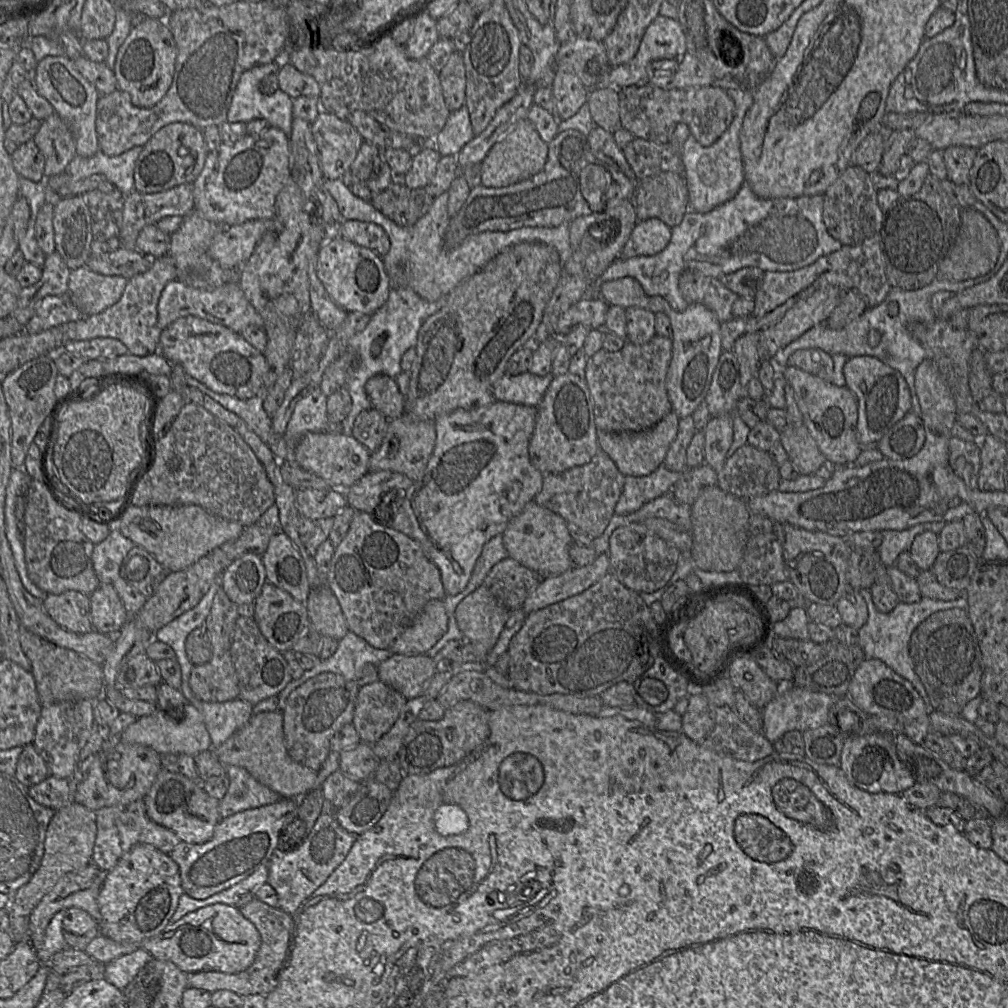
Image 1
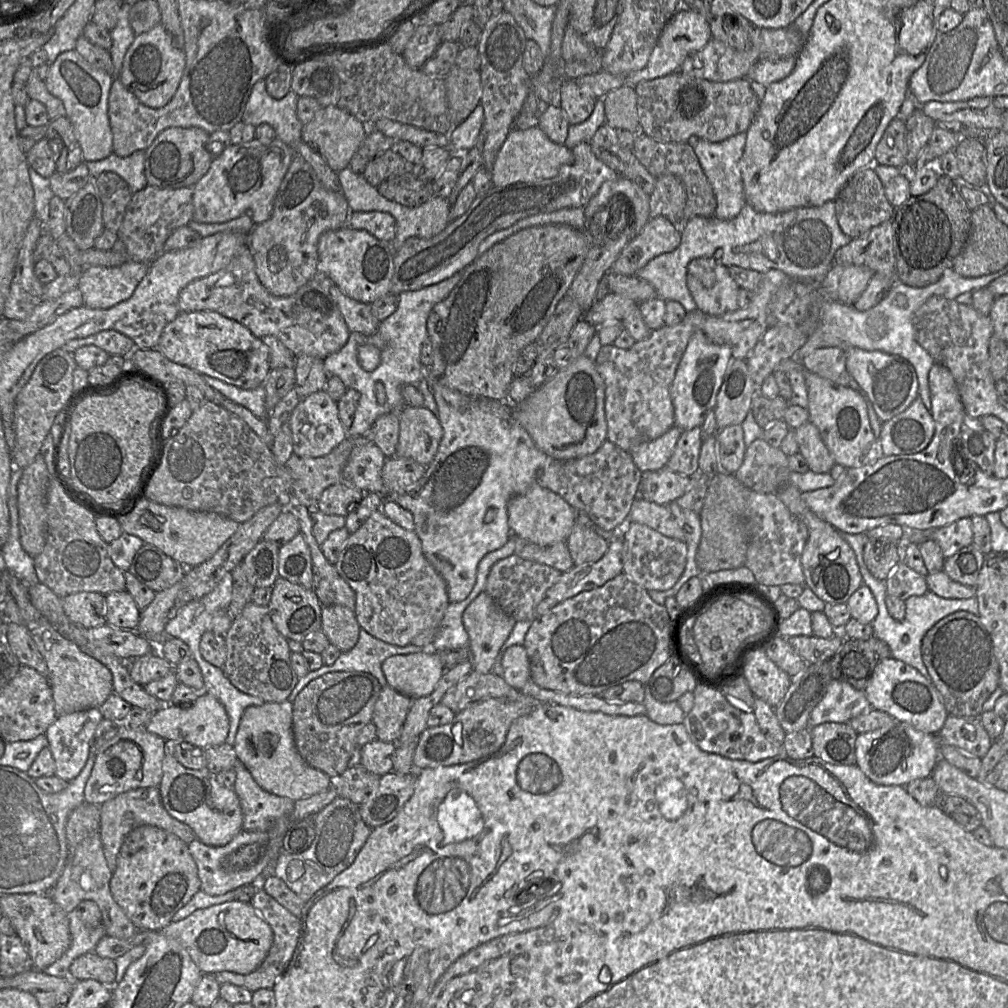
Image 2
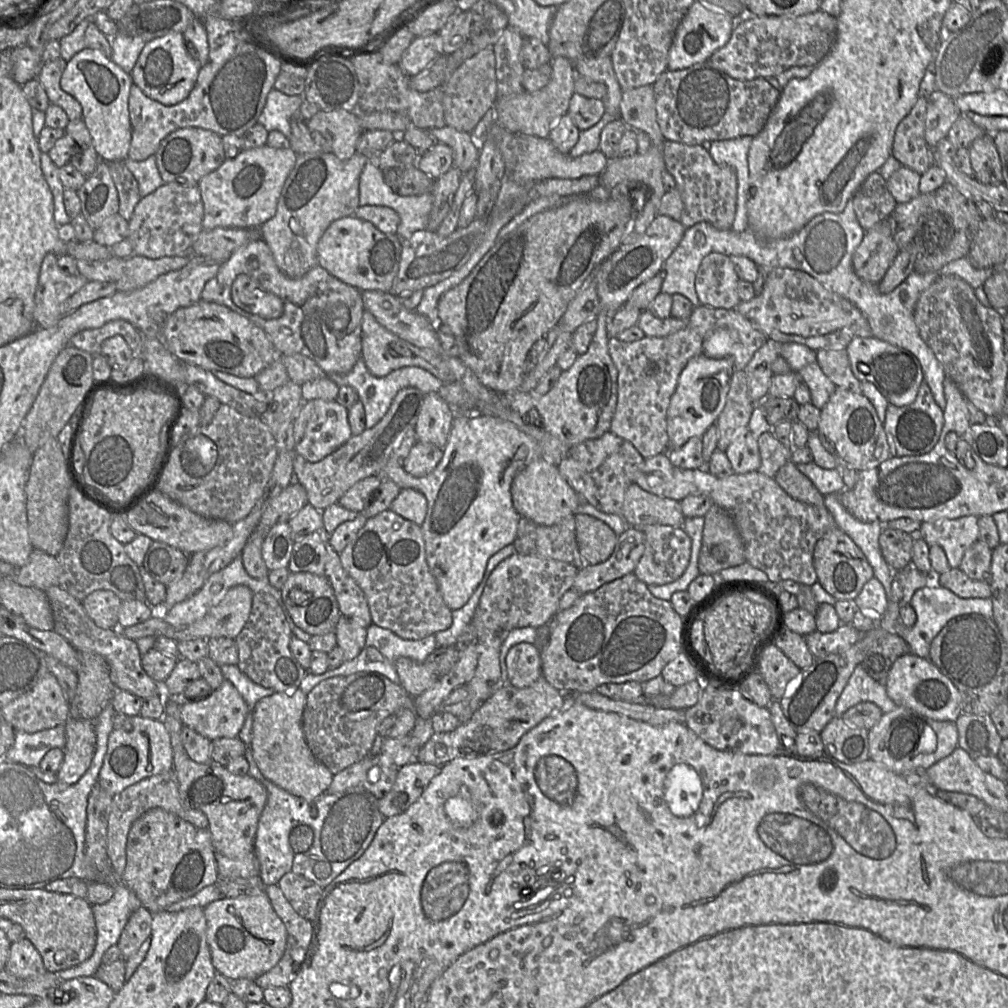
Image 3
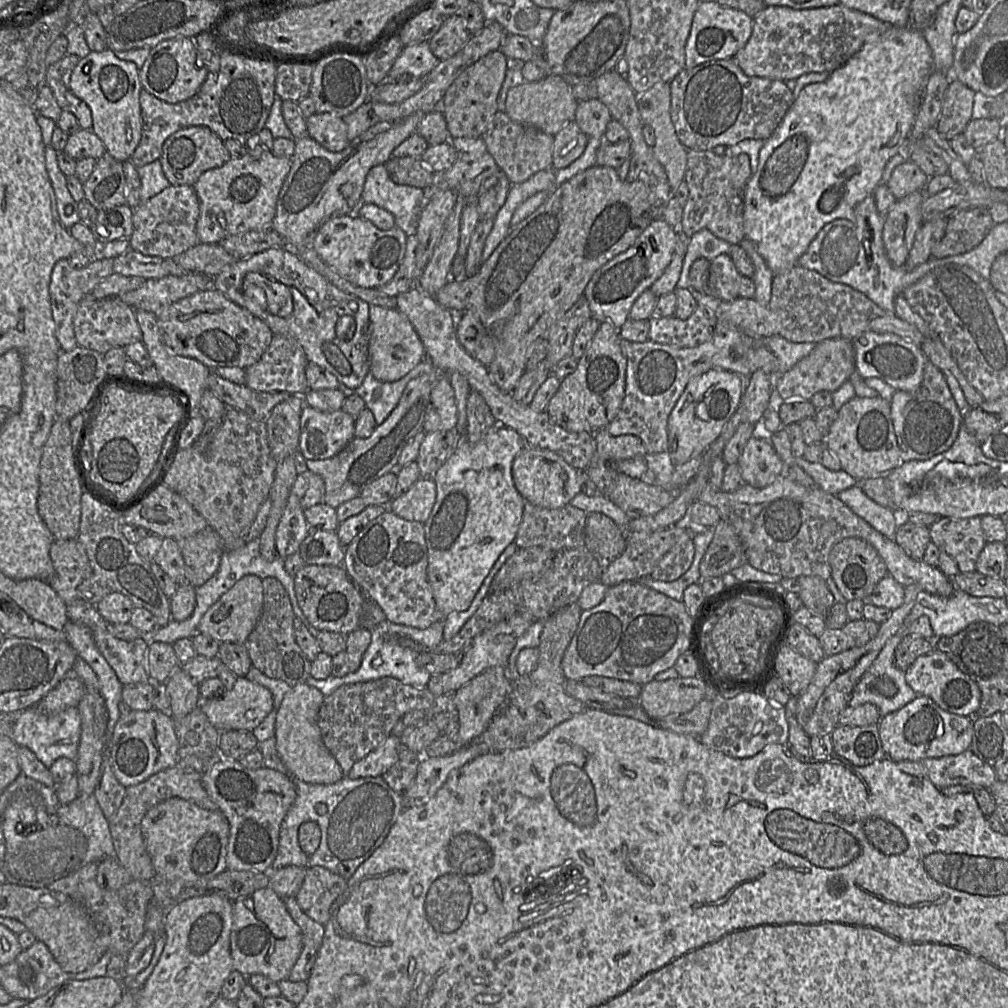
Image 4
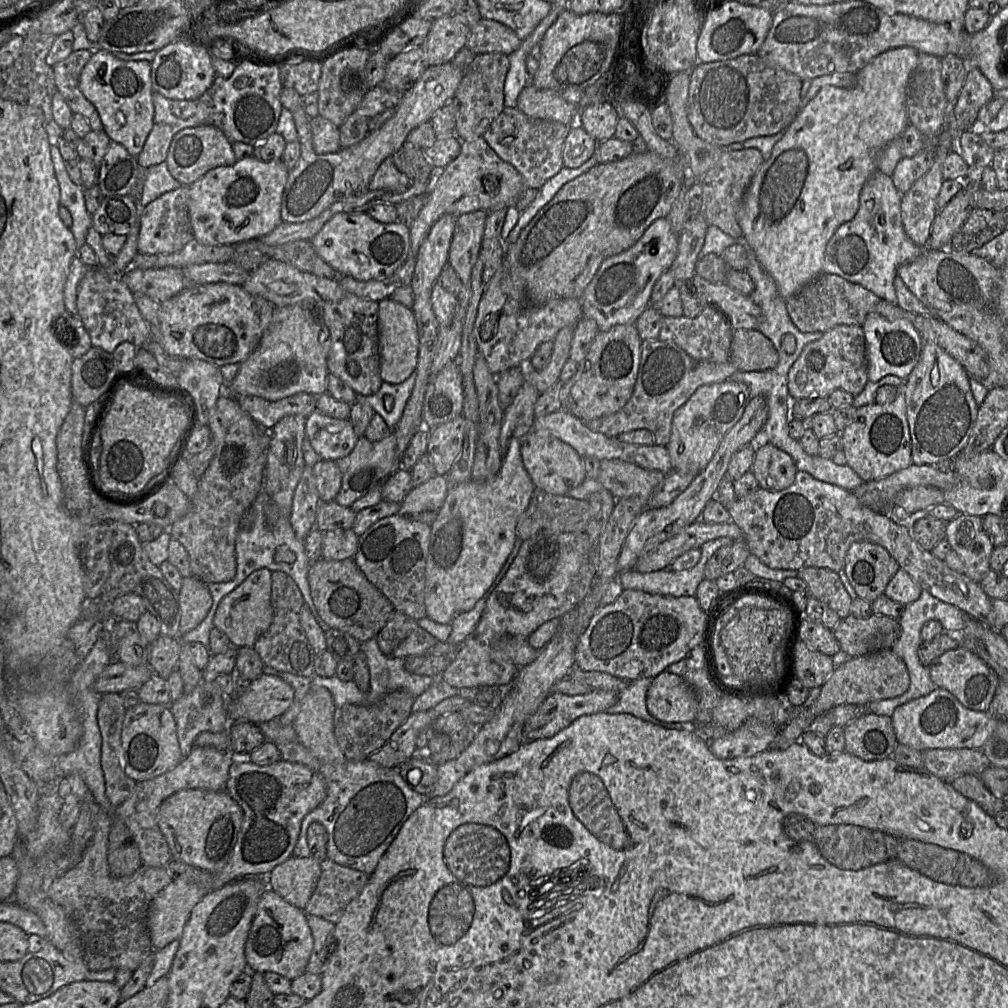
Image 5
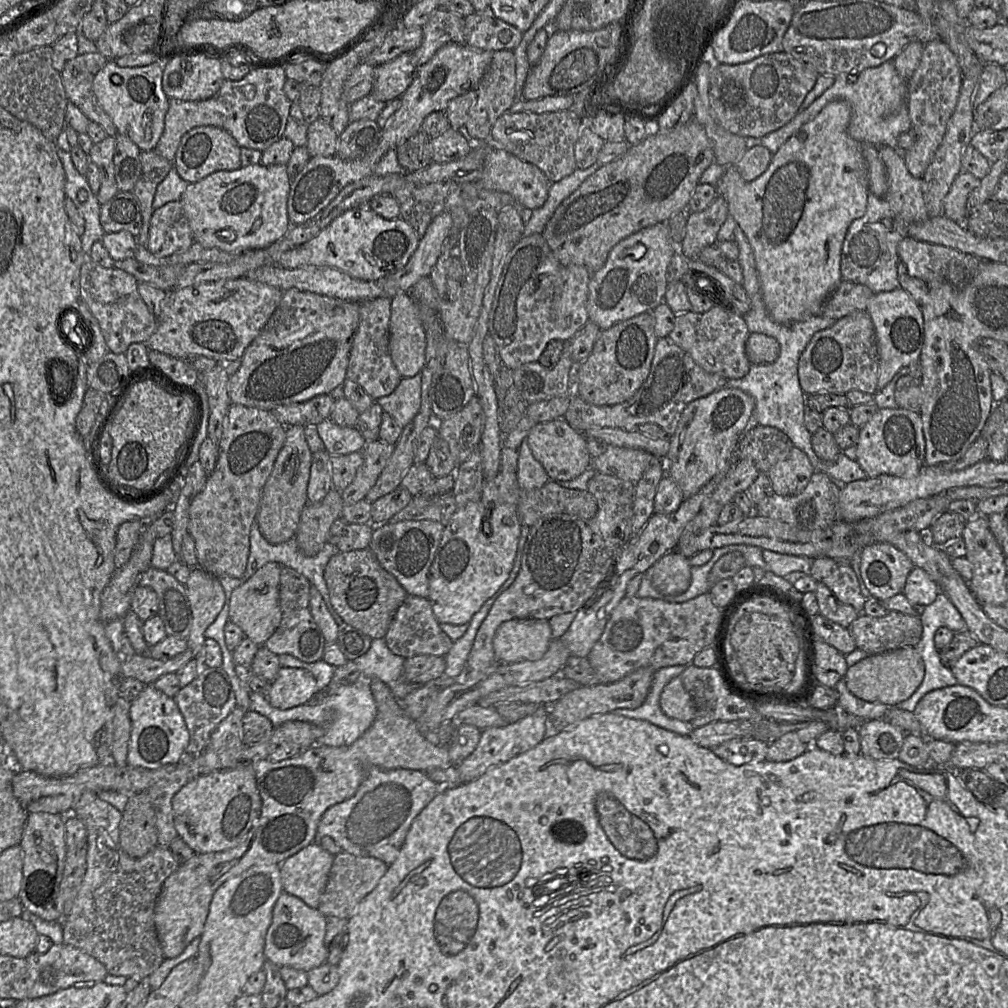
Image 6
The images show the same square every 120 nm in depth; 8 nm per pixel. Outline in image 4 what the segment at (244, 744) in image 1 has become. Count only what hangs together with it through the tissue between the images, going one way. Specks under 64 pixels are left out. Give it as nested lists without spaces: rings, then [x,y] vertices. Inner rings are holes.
[[[297,684],[284,695],[275,722],[276,749],[293,778],[311,784],[328,785],[338,782],[342,769],[323,743],[318,726],[318,713],[324,695],[308,684]]]

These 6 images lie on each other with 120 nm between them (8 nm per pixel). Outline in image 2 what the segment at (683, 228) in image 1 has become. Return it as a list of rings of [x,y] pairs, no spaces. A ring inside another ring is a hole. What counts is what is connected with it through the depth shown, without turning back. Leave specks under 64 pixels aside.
[[[834,201],[826,202],[821,206],[800,207],[778,213],[758,212],[746,203],[741,212],[731,220],[720,220],[715,216],[696,216],[684,223],[674,225],[682,233],[680,245],[672,252],[653,258],[635,275],[647,281],[655,289],[658,297],[665,301],[673,300],[681,303],[687,312],[697,309],[687,287],[687,267],[693,259],[713,258],[727,267],[739,266],[756,270],[761,274],[771,269],[779,269],[789,277],[819,284],[834,266],[834,256],[837,250],[853,240],[839,226]]]

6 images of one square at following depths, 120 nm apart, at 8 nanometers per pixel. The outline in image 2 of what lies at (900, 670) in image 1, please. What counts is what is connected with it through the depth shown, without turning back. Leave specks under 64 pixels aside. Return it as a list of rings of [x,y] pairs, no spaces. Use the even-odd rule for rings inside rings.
[[[839,532],[841,537],[853,549],[860,571],[863,578],[863,584],[867,585],[878,606],[878,614],[872,621],[873,634],[872,636],[886,642],[891,651],[891,658],[900,660],[917,669],[923,676],[930,679],[929,673],[923,663],[921,645],[925,634],[942,618],[957,611],[967,611],[978,615],[978,601],[975,597],[968,599],[947,599],[938,596],[932,591],[927,591],[923,595],[911,596],[905,600],[906,614],[901,621],[895,620],[888,612],[885,597],[887,595],[886,583],[884,580],[876,579],[867,569],[864,559],[863,550],[869,537],[867,533],[850,534],[846,532]]]

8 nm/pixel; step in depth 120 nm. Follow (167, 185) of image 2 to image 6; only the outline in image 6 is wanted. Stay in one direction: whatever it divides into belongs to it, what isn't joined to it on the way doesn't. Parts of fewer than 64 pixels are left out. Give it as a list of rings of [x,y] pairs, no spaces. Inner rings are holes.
[[[199,126],[185,133],[173,160],[174,168],[188,183],[195,183],[220,170],[236,170],[242,167],[241,147],[226,130],[216,126]]]

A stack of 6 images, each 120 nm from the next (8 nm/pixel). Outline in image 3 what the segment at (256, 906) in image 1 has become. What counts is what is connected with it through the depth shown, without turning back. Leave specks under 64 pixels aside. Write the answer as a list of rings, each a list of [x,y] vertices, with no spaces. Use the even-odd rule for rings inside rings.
[[[279,886],[264,889],[270,903],[287,931],[287,944],[280,961],[254,982],[262,989],[288,986],[306,957],[313,935],[311,921],[301,917],[286,899]]]

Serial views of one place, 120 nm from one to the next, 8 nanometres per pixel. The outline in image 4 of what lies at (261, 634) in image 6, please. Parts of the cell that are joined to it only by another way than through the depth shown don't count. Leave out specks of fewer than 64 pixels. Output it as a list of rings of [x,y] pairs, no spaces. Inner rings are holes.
[[[254,574],[243,576],[201,618],[197,632],[211,636],[220,642],[244,644],[253,631],[263,608],[262,579]]]

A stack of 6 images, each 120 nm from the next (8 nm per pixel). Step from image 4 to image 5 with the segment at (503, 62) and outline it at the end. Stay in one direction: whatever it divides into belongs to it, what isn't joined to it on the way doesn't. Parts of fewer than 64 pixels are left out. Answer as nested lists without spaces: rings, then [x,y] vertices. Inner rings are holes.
[[[486,52],[475,56],[466,67],[454,99],[458,103],[456,132],[461,141],[473,141],[483,136],[490,124],[505,108],[504,83],[510,68],[508,55],[501,52]]]

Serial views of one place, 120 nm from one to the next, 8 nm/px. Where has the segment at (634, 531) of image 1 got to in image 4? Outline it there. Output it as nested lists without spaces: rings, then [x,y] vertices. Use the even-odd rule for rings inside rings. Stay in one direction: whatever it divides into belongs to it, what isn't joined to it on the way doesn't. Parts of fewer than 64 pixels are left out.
[[[693,539],[680,540],[660,559],[650,577],[664,582],[677,580],[690,568],[694,554]]]

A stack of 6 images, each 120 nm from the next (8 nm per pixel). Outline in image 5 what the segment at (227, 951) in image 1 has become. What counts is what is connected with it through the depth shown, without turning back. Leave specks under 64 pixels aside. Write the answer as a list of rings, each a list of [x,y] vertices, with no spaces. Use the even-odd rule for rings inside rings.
[[[267,889],[261,895],[245,944],[245,958],[253,972],[275,972],[289,980],[306,971],[314,940],[306,913]]]

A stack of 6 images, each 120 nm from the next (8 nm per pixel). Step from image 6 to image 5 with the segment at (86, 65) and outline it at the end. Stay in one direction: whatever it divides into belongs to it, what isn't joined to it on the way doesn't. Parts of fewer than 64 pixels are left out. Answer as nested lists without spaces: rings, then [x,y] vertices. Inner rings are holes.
[[[82,49],[52,66],[57,90],[62,94],[73,113],[84,116],[92,130],[103,130],[99,113],[95,106],[83,95],[79,88],[79,78],[84,66],[93,54],[92,50]]]

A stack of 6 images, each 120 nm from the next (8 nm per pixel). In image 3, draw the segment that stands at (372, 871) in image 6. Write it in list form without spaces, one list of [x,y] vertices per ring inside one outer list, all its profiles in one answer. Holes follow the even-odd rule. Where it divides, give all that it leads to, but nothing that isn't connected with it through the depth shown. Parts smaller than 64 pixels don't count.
[[[289,872],[277,883],[293,909],[303,918],[313,921],[323,888],[300,874]]]

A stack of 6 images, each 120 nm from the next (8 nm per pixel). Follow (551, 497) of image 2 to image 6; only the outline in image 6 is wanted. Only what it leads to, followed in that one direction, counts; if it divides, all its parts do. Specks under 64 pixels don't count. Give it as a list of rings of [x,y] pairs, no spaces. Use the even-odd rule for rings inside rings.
[[[564,418],[537,423],[525,439],[533,457],[543,466],[550,480],[568,481],[578,477],[591,466],[587,438],[571,427]]]

